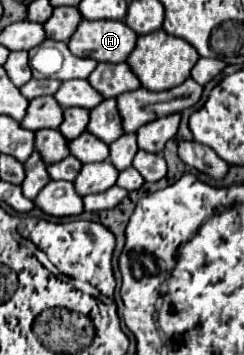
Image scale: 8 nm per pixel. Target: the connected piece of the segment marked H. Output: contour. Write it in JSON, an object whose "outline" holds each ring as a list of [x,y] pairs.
{"outline":[[[81,20],[69,40],[69,50],[97,62],[125,62],[137,34],[123,20]]]}

